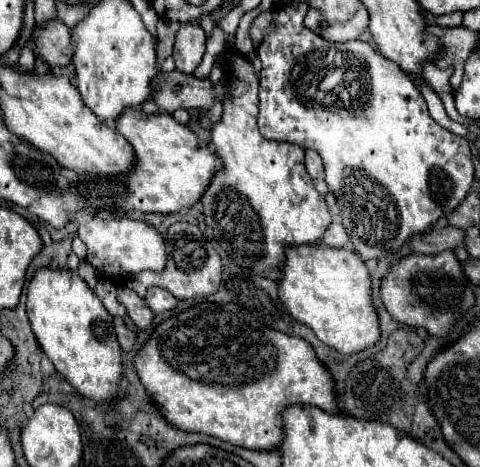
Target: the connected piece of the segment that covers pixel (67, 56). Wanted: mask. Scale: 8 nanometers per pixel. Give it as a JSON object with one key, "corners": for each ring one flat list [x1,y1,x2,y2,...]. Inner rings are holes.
{"corners":[[59,20,45,22,33,30,33,44,37,56,51,66,65,66,71,62,71,34]]}

